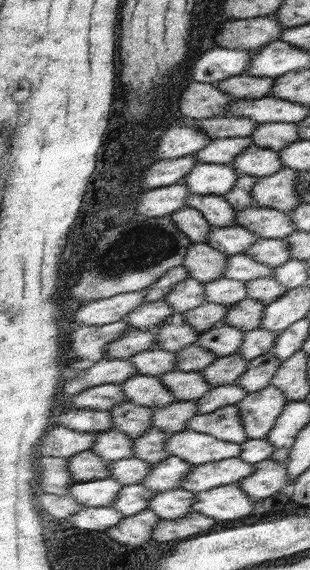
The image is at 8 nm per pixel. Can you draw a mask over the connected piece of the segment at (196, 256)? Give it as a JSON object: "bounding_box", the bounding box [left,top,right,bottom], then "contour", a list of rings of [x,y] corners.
{"bounding_box":[184,242,228,282],"contour":[[[192,242],[184,256],[184,264],[190,277],[200,282],[212,282],[225,274],[228,256],[210,248],[209,244]]]}

